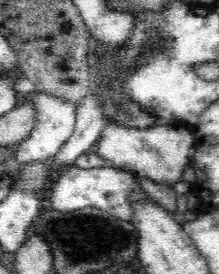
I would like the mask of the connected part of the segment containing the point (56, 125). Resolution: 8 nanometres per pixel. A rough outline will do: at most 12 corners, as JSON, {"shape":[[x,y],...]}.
{"shape":[[34,93],[36,123],[16,161],[48,163],[72,137],[76,105]]}

